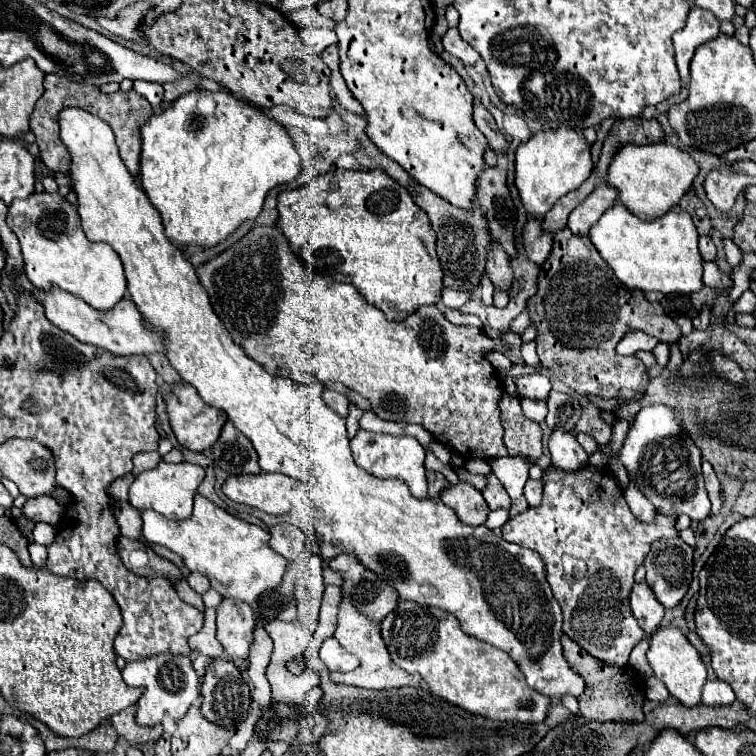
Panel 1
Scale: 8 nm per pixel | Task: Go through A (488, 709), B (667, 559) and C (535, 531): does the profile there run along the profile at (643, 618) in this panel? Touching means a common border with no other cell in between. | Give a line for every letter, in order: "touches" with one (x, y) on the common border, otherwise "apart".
A: apart
B: touches (655, 595)
C: touches (633, 613)

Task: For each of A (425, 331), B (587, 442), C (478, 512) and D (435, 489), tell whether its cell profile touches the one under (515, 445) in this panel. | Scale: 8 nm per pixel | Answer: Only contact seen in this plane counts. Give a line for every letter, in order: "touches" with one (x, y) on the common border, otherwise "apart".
A: touches (502, 424)
B: apart
C: apart
D: apart

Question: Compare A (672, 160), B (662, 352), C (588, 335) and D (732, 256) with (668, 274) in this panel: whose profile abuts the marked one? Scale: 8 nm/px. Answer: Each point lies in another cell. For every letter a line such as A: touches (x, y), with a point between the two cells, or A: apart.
A: touches (642, 218)
B: apart
C: touches (611, 268)
D: apart

